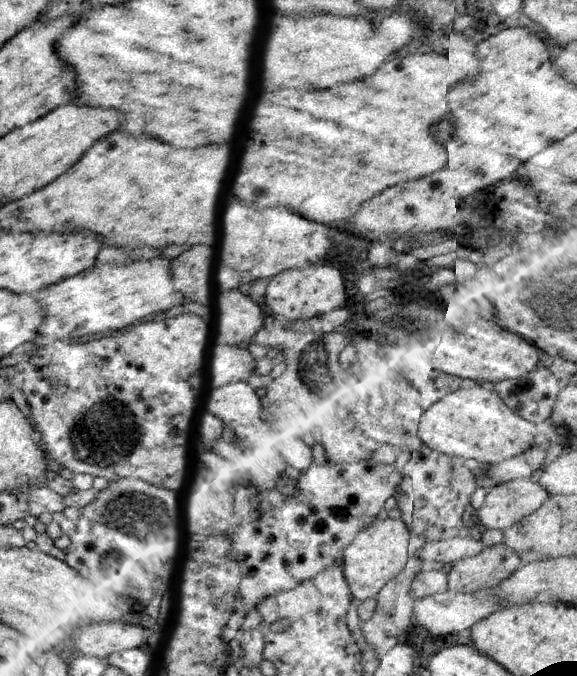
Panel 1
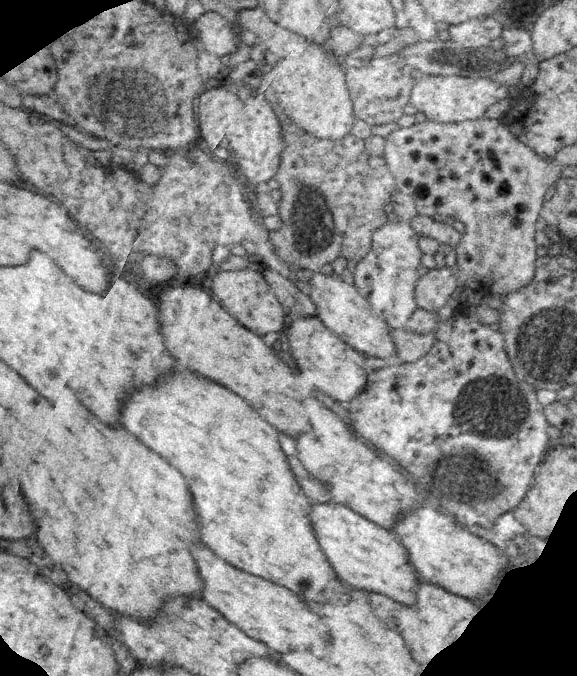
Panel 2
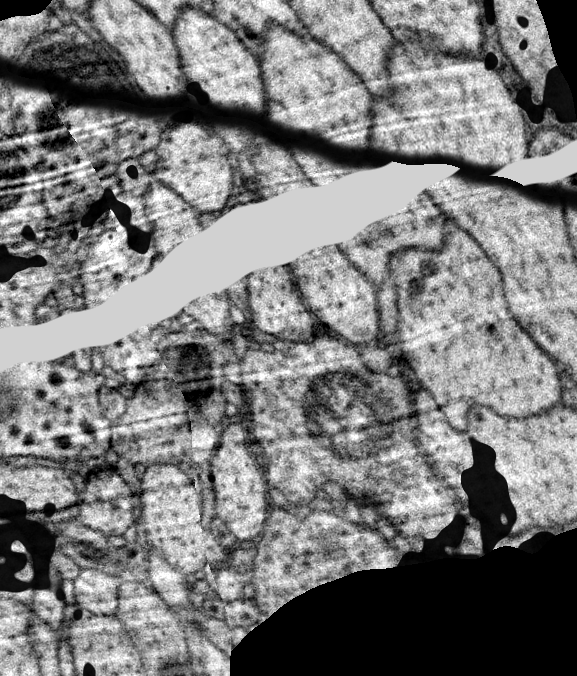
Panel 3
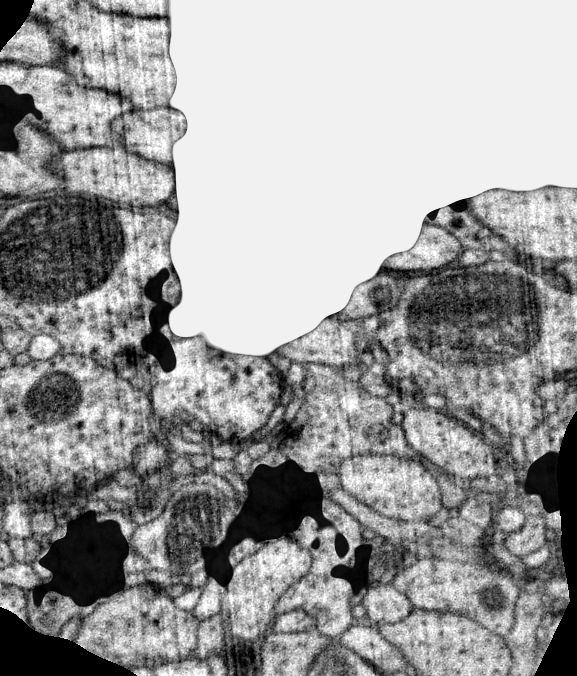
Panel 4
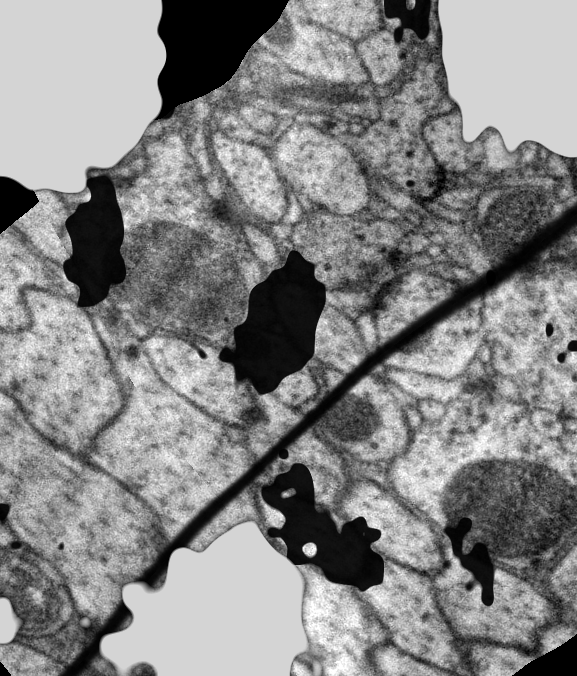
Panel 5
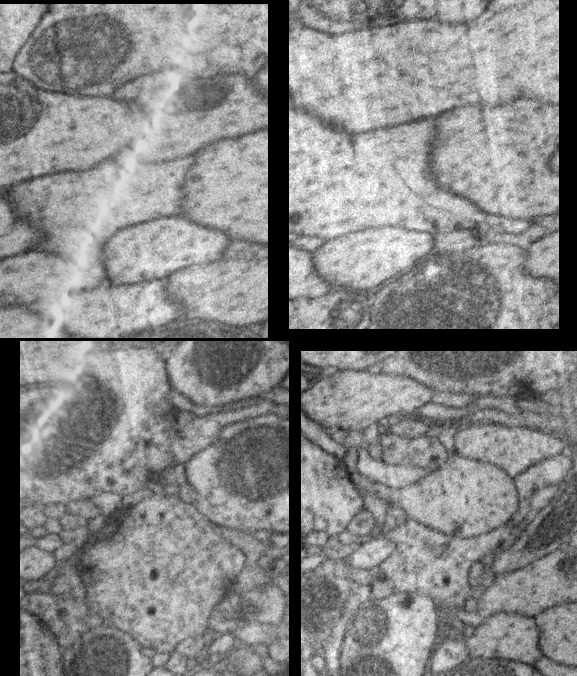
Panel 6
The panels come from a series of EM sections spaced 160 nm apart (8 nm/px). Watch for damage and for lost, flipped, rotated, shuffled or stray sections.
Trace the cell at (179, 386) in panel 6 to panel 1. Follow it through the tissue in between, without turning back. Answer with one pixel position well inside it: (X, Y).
(227, 321)

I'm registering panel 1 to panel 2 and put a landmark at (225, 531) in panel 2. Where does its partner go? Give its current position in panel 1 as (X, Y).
(156, 145)

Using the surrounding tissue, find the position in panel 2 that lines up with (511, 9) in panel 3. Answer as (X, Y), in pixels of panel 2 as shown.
(61, 629)

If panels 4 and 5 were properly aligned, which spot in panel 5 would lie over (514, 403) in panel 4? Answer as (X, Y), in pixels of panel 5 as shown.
(173, 184)

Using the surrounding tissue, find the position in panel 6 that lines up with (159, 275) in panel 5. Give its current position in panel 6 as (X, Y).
(458, 294)

